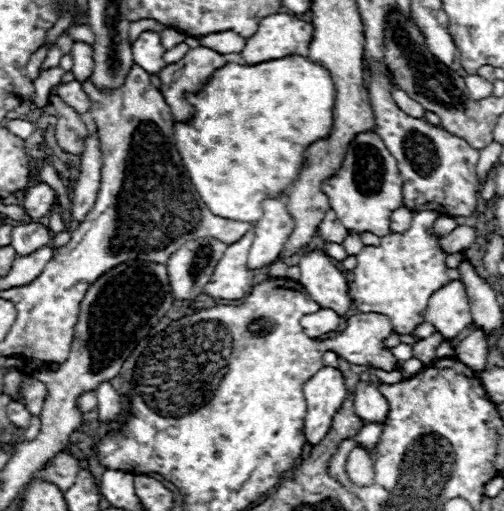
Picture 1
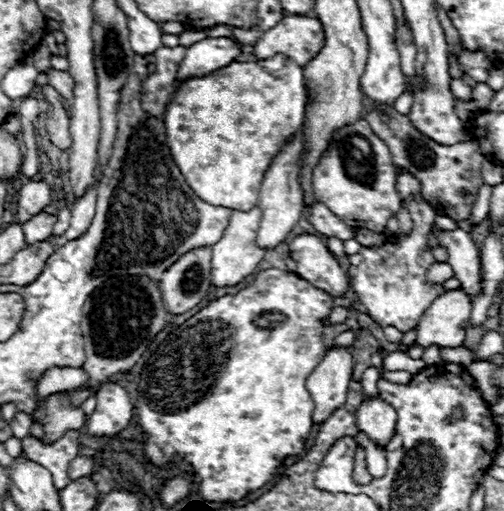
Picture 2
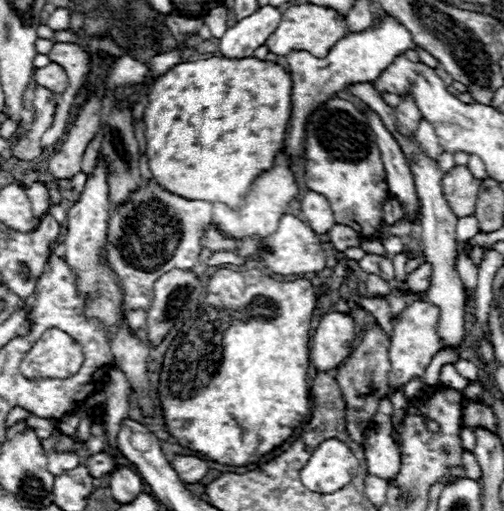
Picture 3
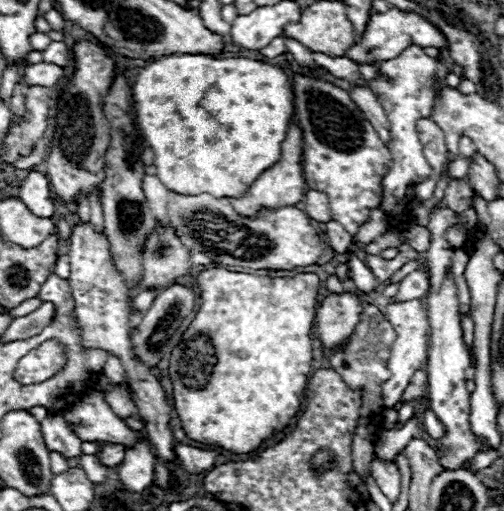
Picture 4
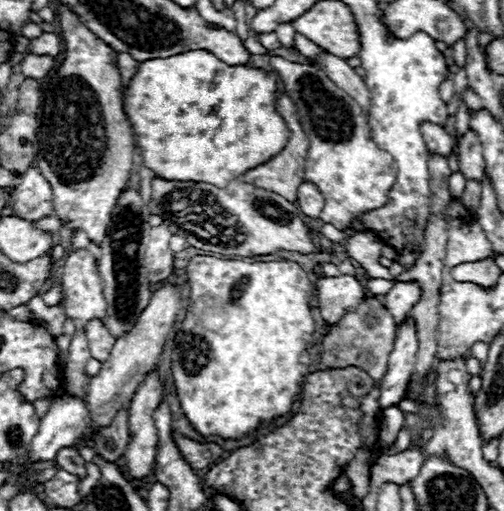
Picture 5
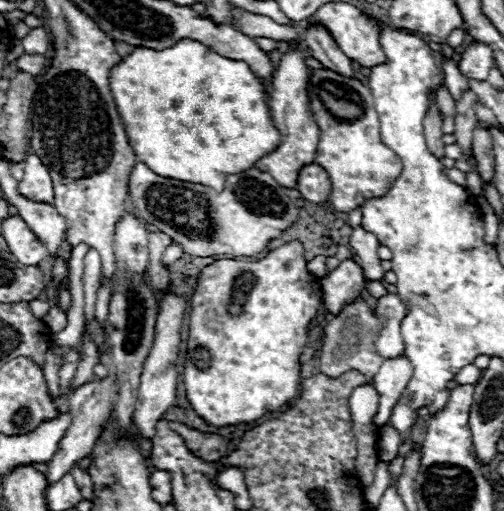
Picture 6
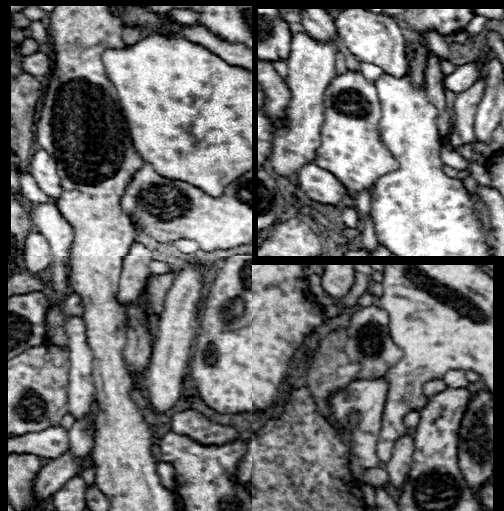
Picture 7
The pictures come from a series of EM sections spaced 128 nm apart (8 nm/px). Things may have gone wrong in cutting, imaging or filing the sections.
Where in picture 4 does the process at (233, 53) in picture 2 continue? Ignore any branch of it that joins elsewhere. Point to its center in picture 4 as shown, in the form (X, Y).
(254, 32)

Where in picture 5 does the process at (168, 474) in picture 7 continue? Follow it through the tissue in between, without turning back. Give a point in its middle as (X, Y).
(157, 500)

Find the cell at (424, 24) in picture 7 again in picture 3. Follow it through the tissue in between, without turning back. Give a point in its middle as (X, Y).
(358, 60)

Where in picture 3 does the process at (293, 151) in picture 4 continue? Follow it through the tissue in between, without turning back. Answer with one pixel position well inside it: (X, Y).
(271, 192)

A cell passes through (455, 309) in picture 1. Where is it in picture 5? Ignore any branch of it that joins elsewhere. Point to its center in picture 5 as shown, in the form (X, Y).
(401, 363)

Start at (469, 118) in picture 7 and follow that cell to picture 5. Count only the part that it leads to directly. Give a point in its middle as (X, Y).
(470, 153)

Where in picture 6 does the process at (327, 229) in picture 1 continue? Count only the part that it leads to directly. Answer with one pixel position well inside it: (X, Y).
(313, 183)

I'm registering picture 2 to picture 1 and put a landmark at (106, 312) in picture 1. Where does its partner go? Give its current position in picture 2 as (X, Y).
(109, 312)

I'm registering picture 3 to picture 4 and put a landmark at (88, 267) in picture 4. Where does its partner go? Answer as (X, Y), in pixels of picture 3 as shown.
(85, 265)

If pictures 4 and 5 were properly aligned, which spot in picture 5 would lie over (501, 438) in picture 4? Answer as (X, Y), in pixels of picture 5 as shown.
(501, 437)

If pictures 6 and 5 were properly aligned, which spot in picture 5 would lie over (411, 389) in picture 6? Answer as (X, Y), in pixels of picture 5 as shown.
(413, 385)

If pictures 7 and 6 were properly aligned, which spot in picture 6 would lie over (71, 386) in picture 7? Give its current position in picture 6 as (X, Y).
(63, 386)

